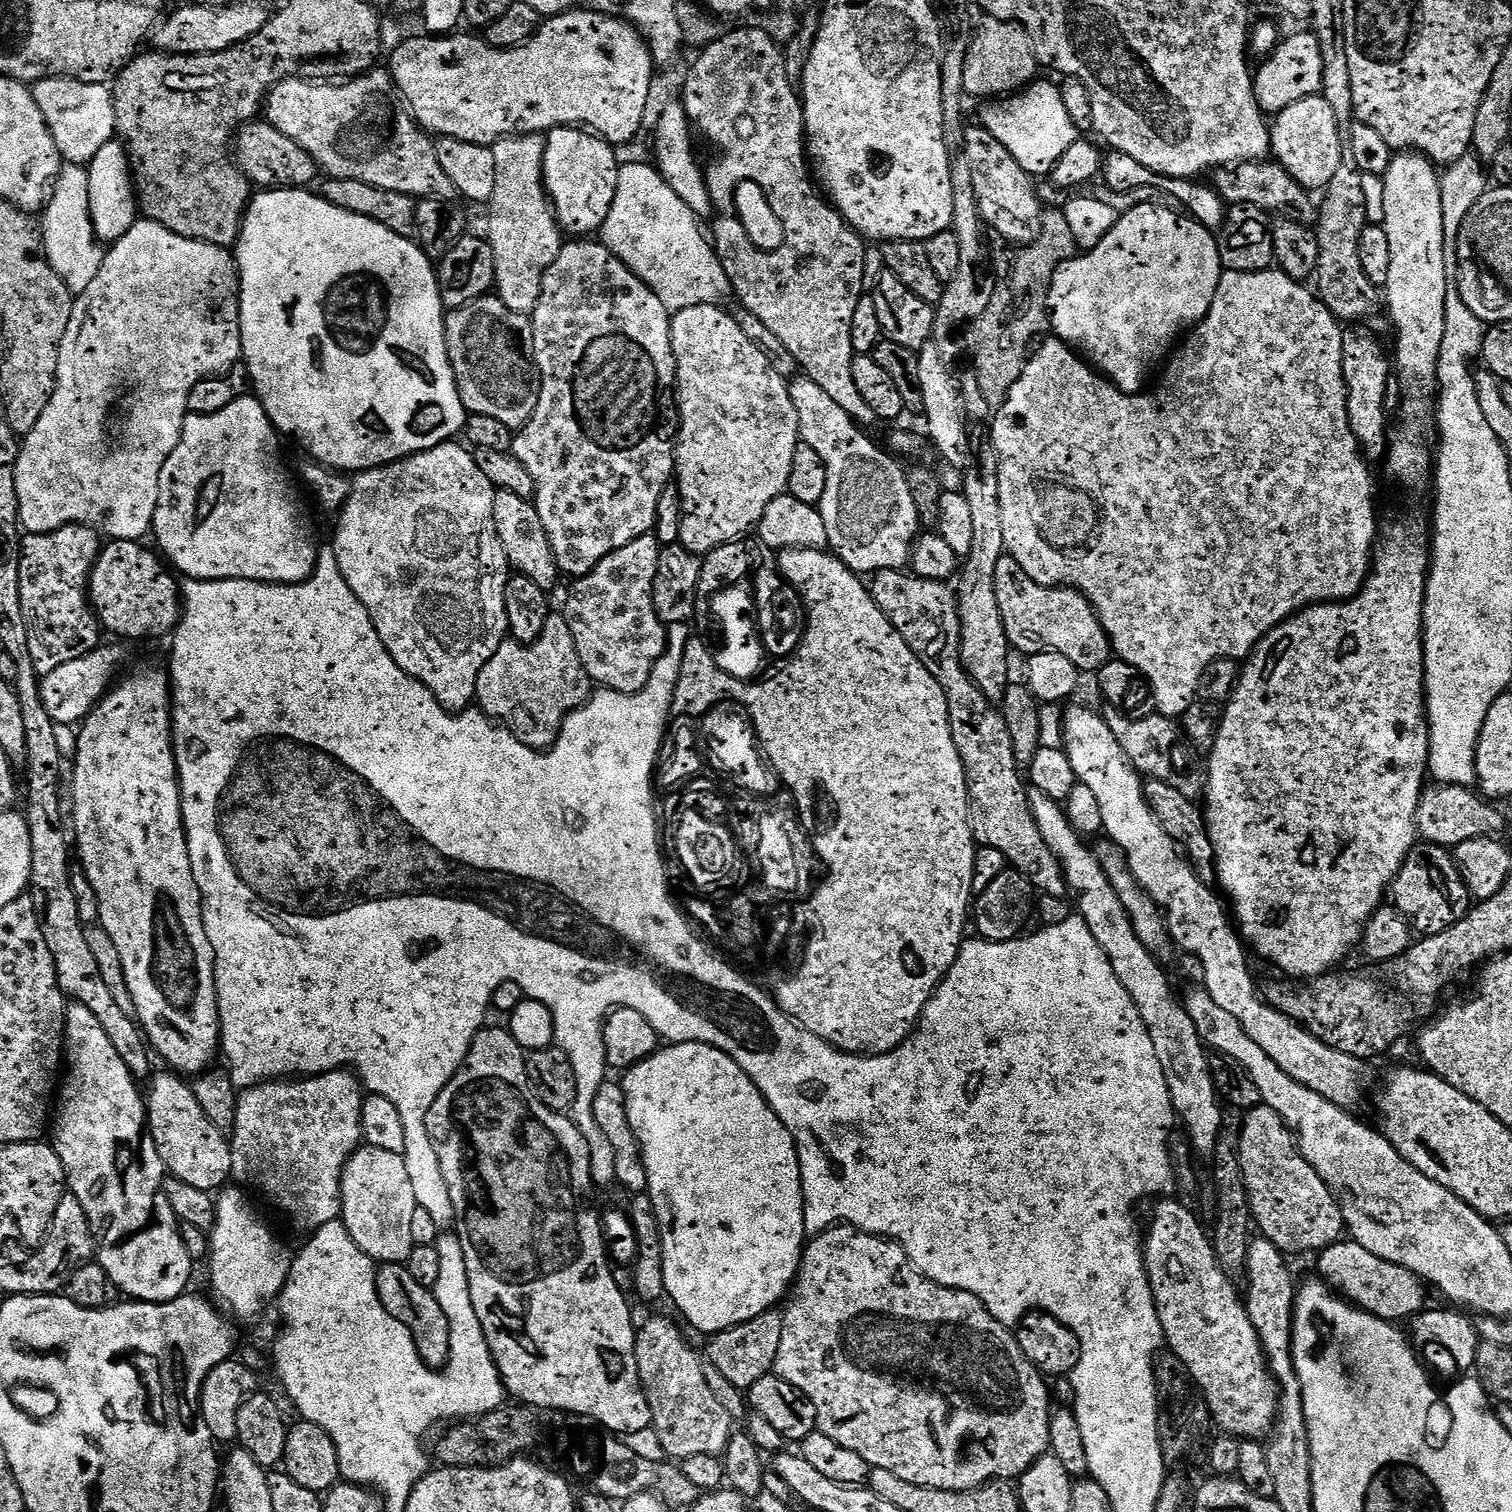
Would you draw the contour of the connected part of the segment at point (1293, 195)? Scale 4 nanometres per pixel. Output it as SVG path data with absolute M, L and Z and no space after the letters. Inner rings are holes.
M1257 162L1254 164L1237 164L1231 168L1218 168L1211 173L1210 184L1216 190L1225 205L1235 206L1237 204L1251 204L1253 208L1261 208L1262 211L1275 214L1277 217L1298 222L1302 226L1312 228L1316 223L1318 215L1318 204L1314 199L1313 193L1309 189L1301 186L1280 164L1275 162Z

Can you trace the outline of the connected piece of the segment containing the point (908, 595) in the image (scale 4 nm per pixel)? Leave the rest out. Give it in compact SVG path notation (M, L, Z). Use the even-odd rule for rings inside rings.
M889 570L886 572L875 573L870 580L870 591L874 602L886 614L886 618L898 630L898 634L902 634L902 638L906 642L906 646L910 646L910 650L914 650L914 654L922 662L922 666L926 666L926 670L930 670L930 674L934 674L934 678L938 682L938 686L942 686L942 690L946 694L946 706L950 714L950 726L952 727L952 737L960 751L960 757L964 763L964 769L968 775L968 798L971 807L974 811L971 813L970 819L972 822L972 835L976 837L977 845L993 848L994 850L1002 850L1002 854L1008 860L1009 865L1015 871L1020 872L1029 880L1033 889L1037 893L1046 896L1064 896L1066 892L1066 885L1064 882L1064 869L1060 866L1060 859L1054 854L1054 850L1050 850L1050 846L1046 846L1046 842L1042 838L1042 834L1038 830L1038 826L1034 822L1034 814L1032 807L1028 805L1028 788L1026 787L1026 780L1022 775L1021 769L1017 767L1014 756L1014 746L1011 745L1011 738L1006 722L1003 720L1001 709L988 701L986 694L982 694L982 690L978 690L978 686L970 678L970 674L966 674L966 670L962 666L962 658L960 657L960 619L958 618L958 606L956 605L956 593L953 585L945 581L925 580L920 576L913 574L905 574L900 570Z

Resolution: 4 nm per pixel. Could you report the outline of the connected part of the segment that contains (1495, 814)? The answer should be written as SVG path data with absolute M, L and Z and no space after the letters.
M1436 784L1425 787L1416 815L1419 835L1427 843L1438 844L1442 848L1452 850L1467 840L1500 834L1504 828L1504 820L1500 817L1499 810L1491 806L1496 807L1479 791L1462 784Z

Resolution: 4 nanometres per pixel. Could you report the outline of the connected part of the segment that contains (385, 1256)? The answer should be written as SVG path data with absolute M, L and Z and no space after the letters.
M361 1146L348 1159L340 1180L342 1219L350 1236L367 1256L380 1264L404 1264L410 1258L412 1235L410 1218L414 1218L416 1195L414 1182L406 1170L403 1156Z

